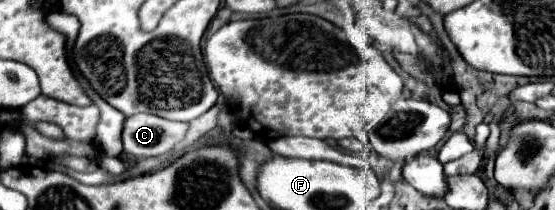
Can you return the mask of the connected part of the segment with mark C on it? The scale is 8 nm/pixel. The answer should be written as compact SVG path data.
M133 114L123 124L123 150L139 158L161 156L183 140L187 128L185 122L165 120L155 114Z

